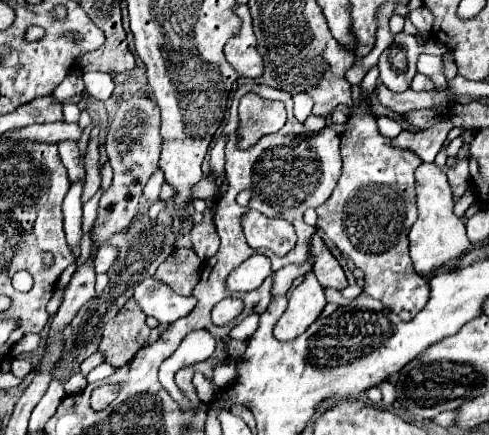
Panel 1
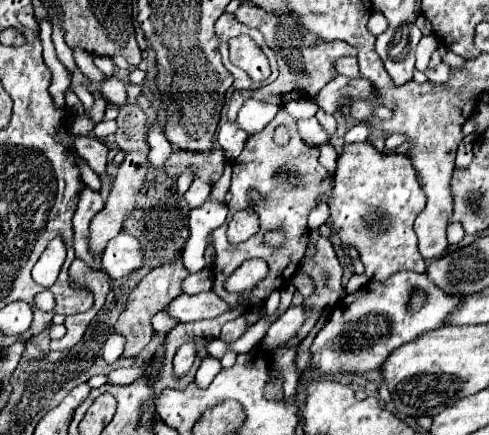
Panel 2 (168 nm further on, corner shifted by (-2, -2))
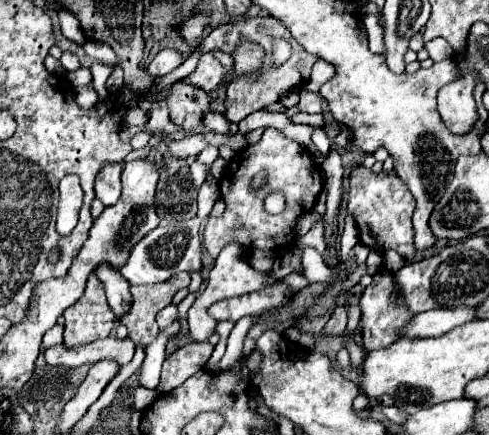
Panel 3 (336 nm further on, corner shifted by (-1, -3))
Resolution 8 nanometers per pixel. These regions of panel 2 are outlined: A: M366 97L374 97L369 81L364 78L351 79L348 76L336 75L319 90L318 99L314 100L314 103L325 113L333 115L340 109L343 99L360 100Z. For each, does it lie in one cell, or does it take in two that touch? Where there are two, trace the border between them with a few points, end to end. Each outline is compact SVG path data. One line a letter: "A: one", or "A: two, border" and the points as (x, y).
A: one

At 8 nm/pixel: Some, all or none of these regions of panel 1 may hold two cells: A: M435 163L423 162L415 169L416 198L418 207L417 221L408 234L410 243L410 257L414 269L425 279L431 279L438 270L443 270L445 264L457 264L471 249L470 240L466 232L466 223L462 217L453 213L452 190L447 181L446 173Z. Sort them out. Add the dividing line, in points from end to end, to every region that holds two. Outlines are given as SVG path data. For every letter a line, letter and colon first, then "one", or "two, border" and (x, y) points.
A: one

